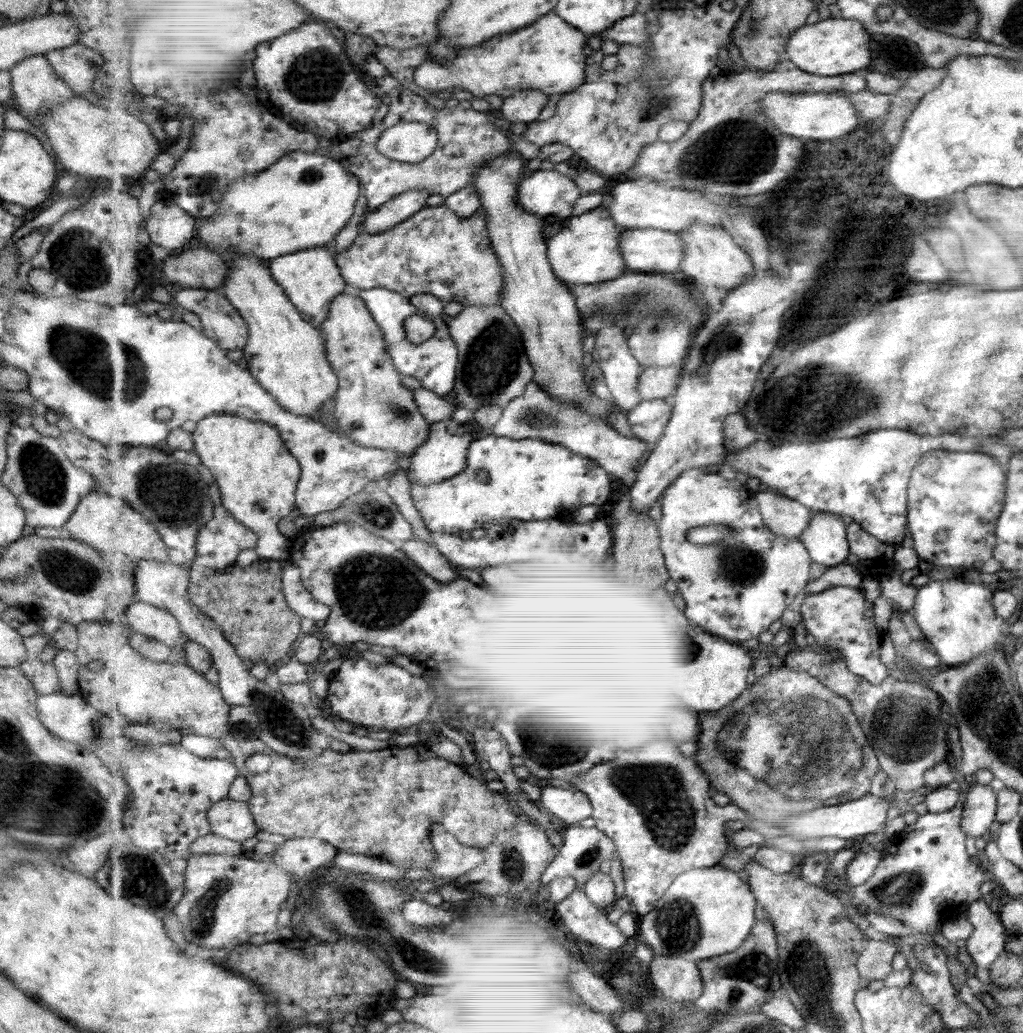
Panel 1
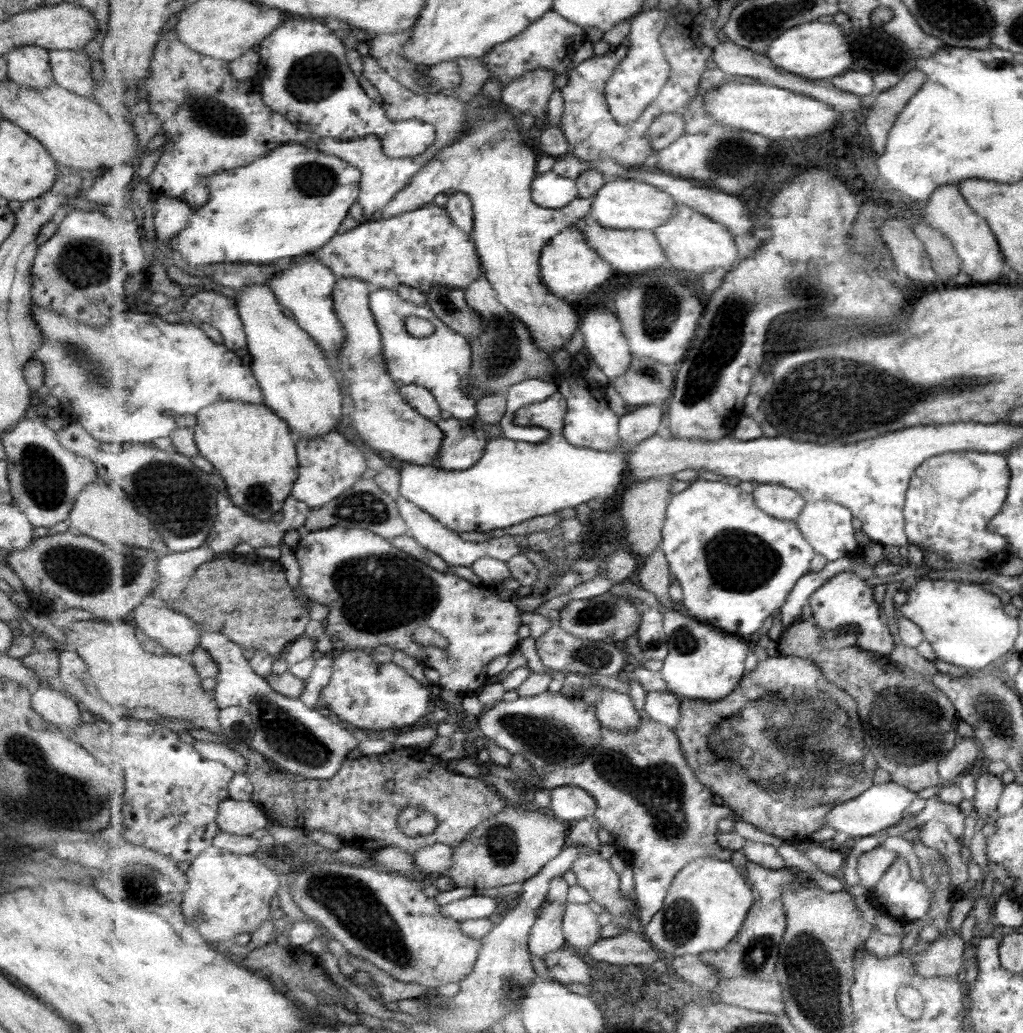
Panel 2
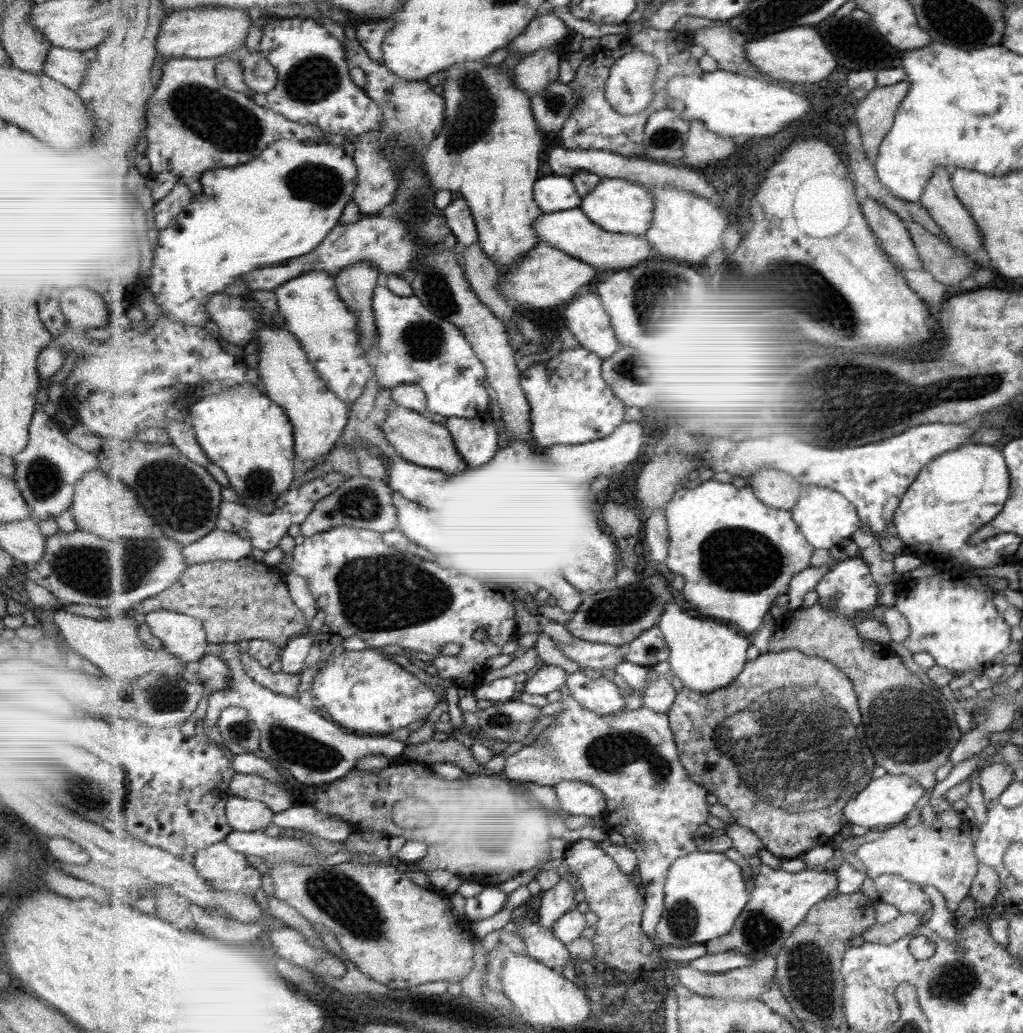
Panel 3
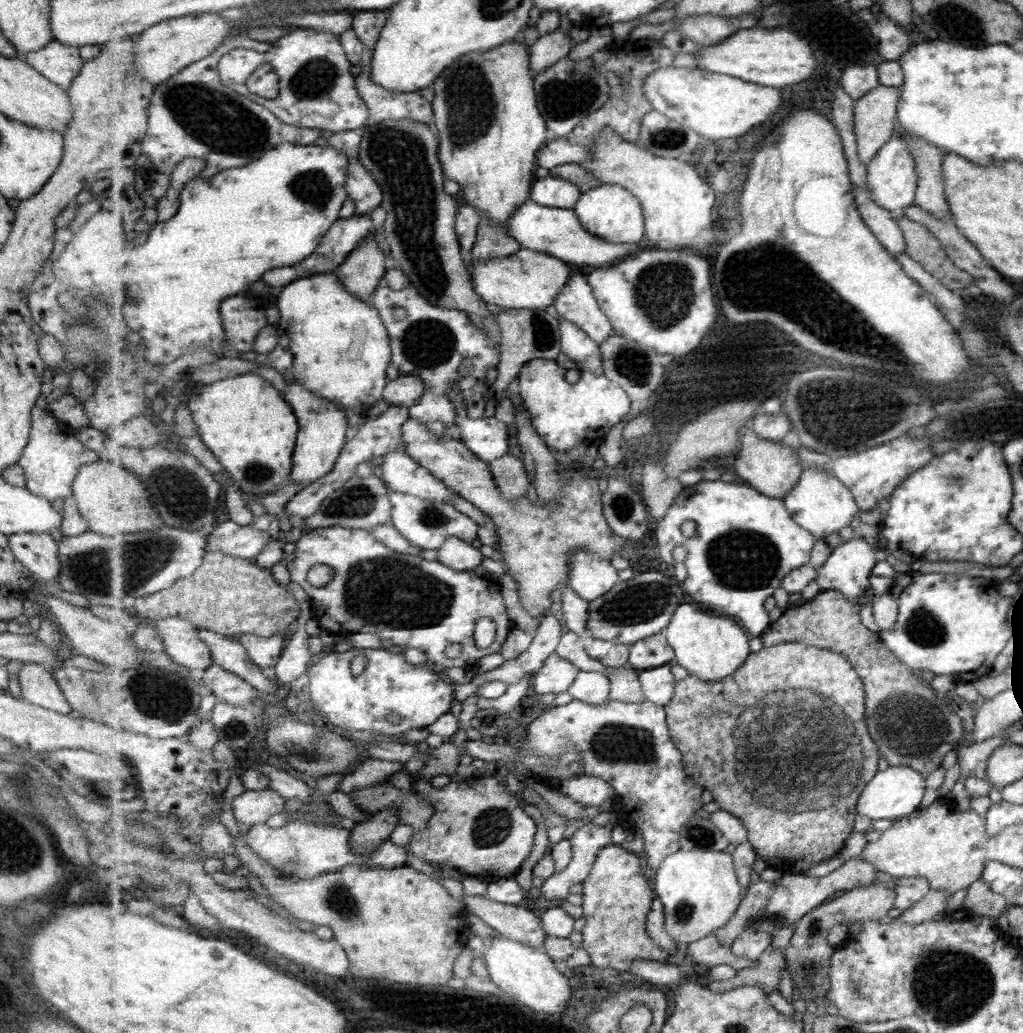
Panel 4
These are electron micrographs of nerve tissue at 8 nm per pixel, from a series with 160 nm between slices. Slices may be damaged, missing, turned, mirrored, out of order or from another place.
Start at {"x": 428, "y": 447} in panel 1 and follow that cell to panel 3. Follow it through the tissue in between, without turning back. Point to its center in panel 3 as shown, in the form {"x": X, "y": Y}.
{"x": 477, "y": 441}

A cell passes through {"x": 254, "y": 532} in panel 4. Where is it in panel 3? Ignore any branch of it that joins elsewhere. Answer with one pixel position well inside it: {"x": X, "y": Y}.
{"x": 219, "y": 546}

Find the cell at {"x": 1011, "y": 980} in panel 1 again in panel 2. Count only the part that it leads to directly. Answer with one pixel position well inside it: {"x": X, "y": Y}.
{"x": 1016, "y": 952}

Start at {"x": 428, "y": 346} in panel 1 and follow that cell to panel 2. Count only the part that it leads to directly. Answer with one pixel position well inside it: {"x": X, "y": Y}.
{"x": 442, "y": 363}

